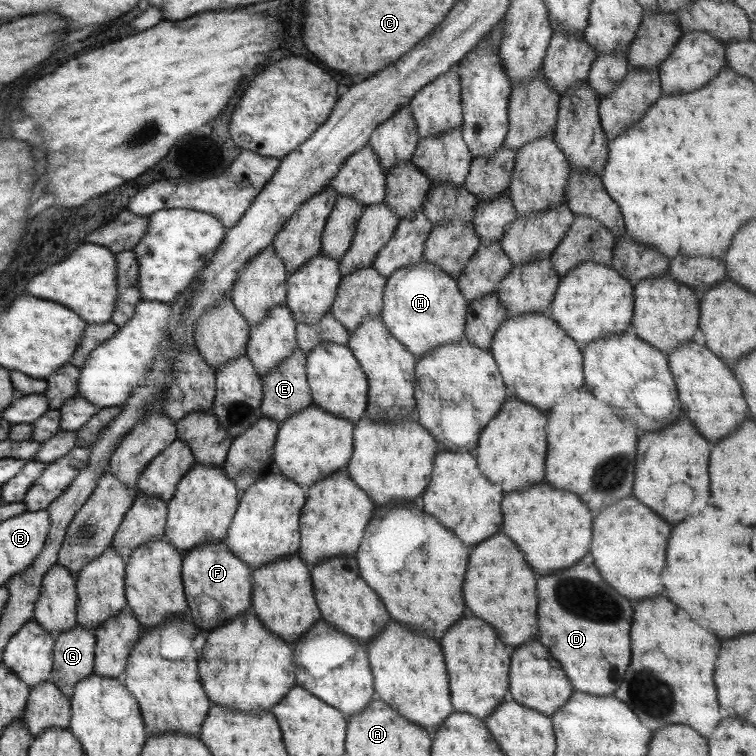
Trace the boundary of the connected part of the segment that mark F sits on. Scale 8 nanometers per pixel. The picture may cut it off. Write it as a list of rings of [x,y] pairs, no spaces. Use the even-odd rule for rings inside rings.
[[[221,542],[203,544],[189,549],[181,559],[181,581],[184,593],[187,596],[201,596],[209,594],[209,598],[217,600],[225,620],[237,617],[237,614],[251,606],[252,569],[241,560],[237,559],[229,548]]]

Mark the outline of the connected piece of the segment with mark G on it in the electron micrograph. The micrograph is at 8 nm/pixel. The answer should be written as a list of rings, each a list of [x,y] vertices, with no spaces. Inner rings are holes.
[[[77,624],[54,639],[48,680],[69,700],[73,685],[92,673],[95,644],[94,633]]]

